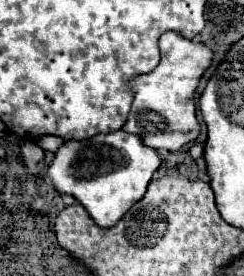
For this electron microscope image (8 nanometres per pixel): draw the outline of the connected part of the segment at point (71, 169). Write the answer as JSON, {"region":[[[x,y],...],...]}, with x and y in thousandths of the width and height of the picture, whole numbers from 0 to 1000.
{"region":[[[504,471],[398,486],[340,514],[266,514],[193,630],[242,696],[307,710],[373,775],[389,812],[447,826],[496,797],[496,783],[586,717],[627,623],[660,601],[660,565],[643,543],[594,529],[578,493],[520,486]]]}

